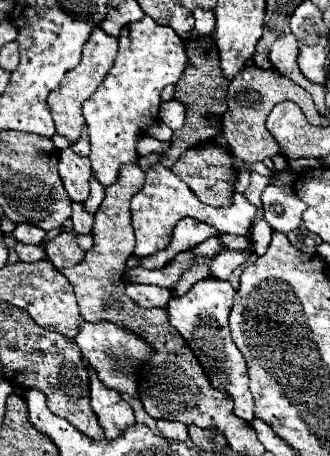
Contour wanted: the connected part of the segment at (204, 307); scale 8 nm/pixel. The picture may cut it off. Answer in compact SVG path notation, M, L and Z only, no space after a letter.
M206 278L202 282L196 282L184 296L170 300L166 306L170 324L180 332L180 336L186 340L188 348L198 358L200 366L204 368L204 374L208 376L212 388L228 394L234 400L234 414L246 422L254 420L254 400L248 388L248 368L242 358L242 352L236 348L230 328L228 328L228 314L232 308L234 288L226 280Z

